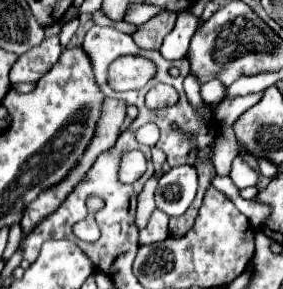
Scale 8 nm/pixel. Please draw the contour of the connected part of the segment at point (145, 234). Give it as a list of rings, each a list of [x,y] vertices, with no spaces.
[[[155,209],[155,211],[151,213],[149,221],[147,221],[147,227],[145,227],[145,229],[141,229],[139,243],[141,243],[141,245],[147,245],[147,243],[157,243],[157,241],[167,239],[167,237],[169,237],[167,221],[169,221],[169,217]]]

